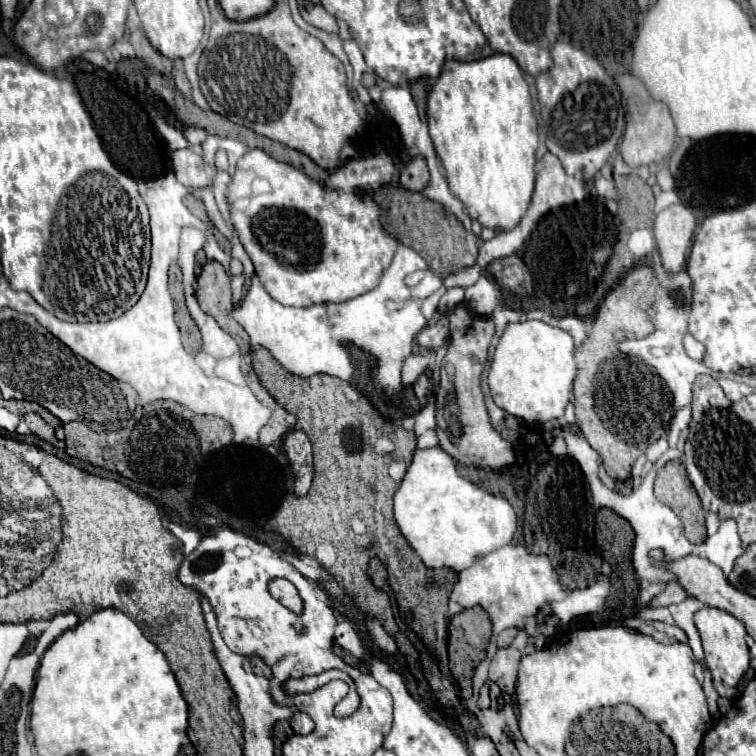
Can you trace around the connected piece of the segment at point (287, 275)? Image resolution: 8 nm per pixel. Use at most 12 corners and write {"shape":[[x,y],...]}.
{"shape":[[262,150],[228,184],[274,300],[376,288],[396,240],[372,196],[386,150],[320,186]]}

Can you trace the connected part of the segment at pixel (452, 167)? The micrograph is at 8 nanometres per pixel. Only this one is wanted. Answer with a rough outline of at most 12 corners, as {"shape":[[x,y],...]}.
{"shape":[[514,58],[448,60],[428,126],[494,232],[534,192],[538,124]]}

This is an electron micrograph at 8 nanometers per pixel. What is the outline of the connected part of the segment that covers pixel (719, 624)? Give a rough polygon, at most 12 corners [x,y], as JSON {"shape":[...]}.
{"shape":[[718,608],[694,614],[722,698],[740,696],[750,666],[746,628]]}

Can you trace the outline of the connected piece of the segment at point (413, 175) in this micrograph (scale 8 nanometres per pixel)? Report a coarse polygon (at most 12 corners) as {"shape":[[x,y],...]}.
{"shape":[[422,156],[412,158],[400,172],[400,186],[420,192],[428,184]]}

